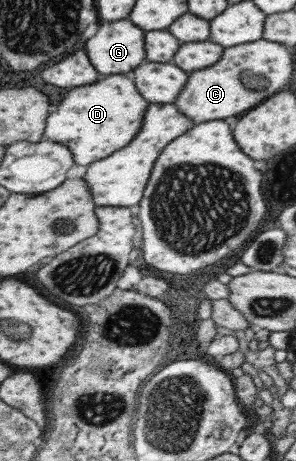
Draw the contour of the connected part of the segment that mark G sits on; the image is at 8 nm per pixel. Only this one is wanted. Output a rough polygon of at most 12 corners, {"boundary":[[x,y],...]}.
{"boundary":[[99,22],[86,56],[99,76],[144,63],[144,31]]}

